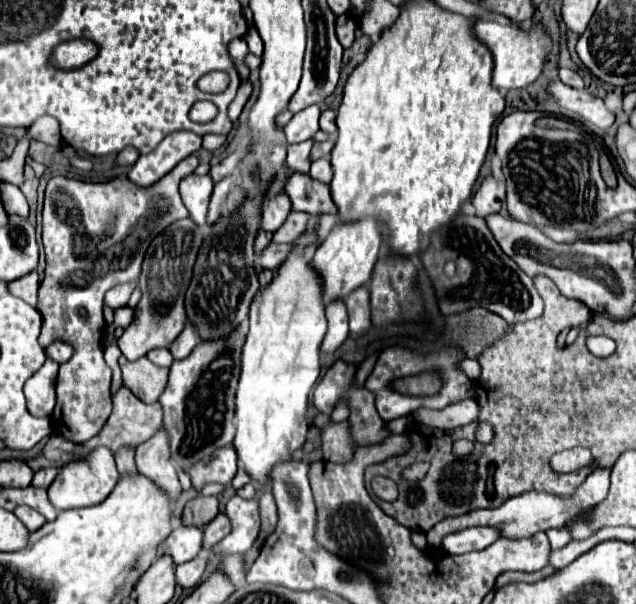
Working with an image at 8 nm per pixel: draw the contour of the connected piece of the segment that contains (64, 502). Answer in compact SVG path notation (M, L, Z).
M98 447L96 451L92 451L88 455L88 459L74 461L74 463L64 465L60 469L58 477L48 487L48 499L58 511L78 509L78 507L92 507L92 505L102 503L112 493L112 489L118 483L118 479L120 479L120 473L116 471L114 455L106 447Z

